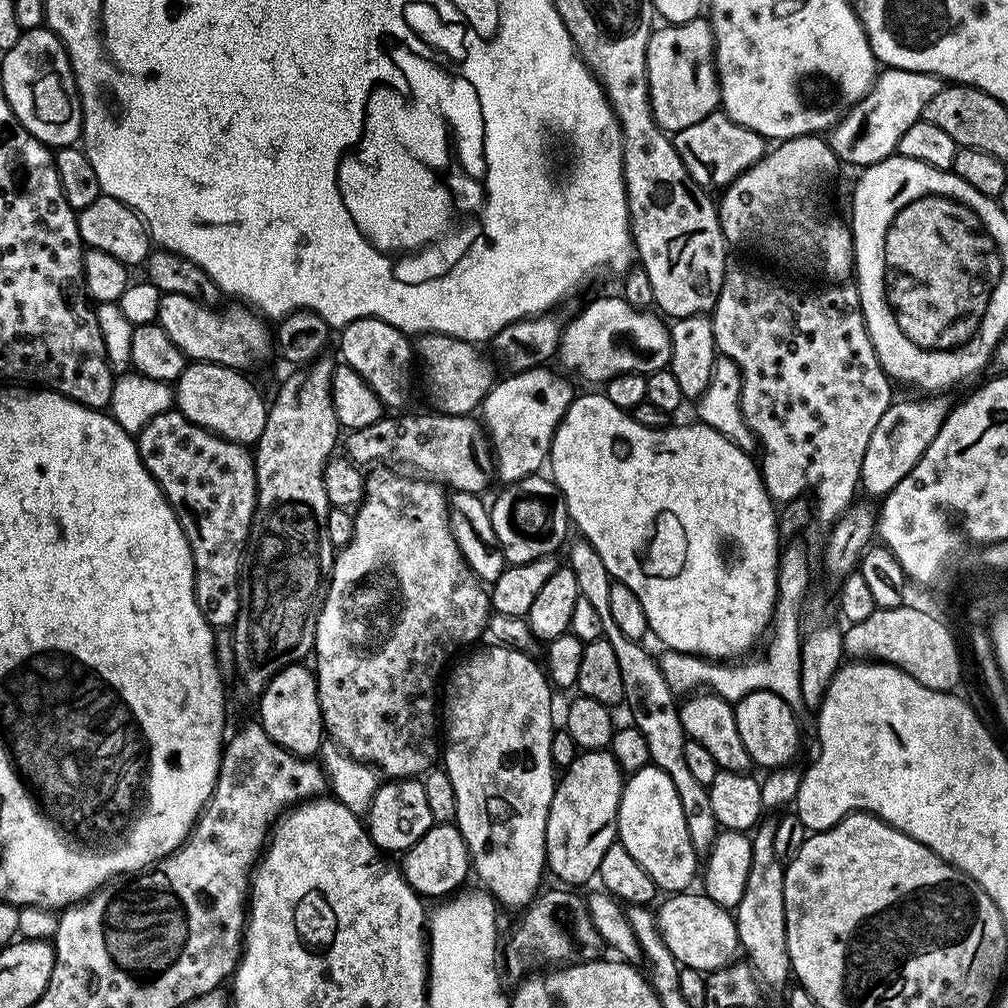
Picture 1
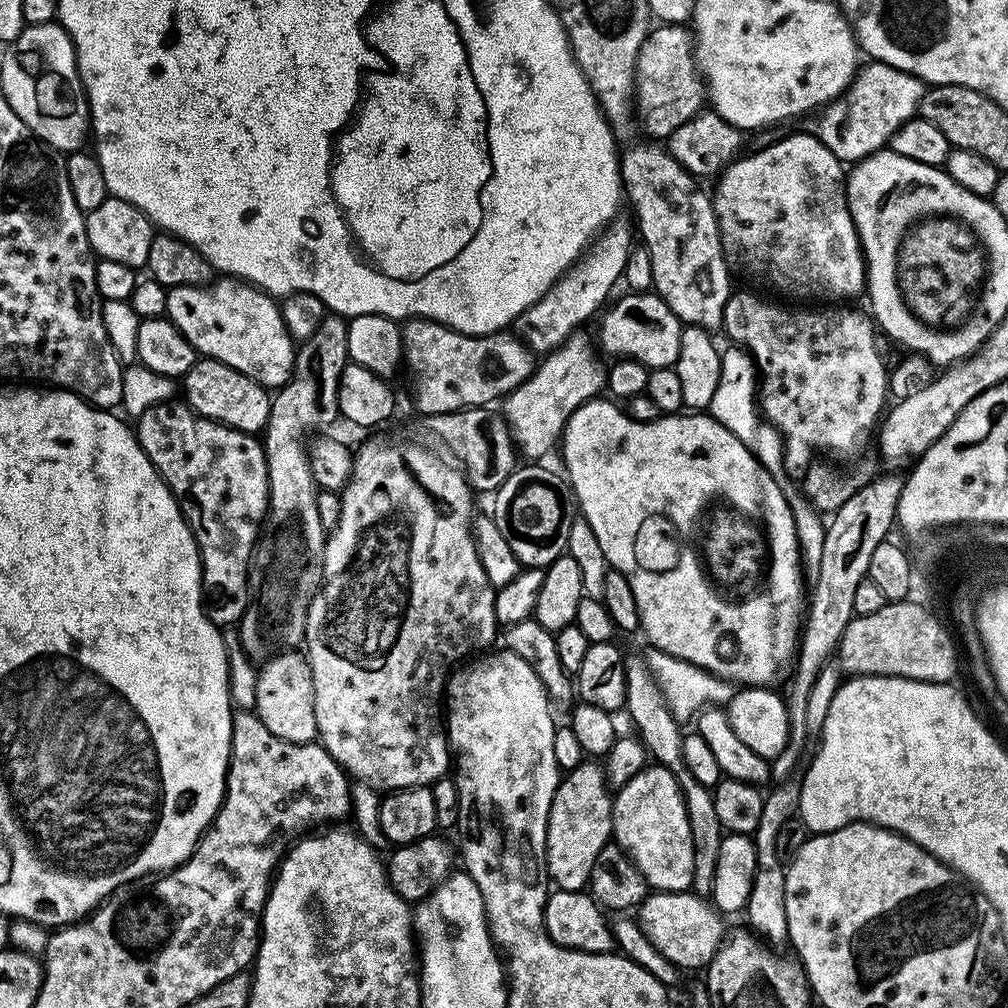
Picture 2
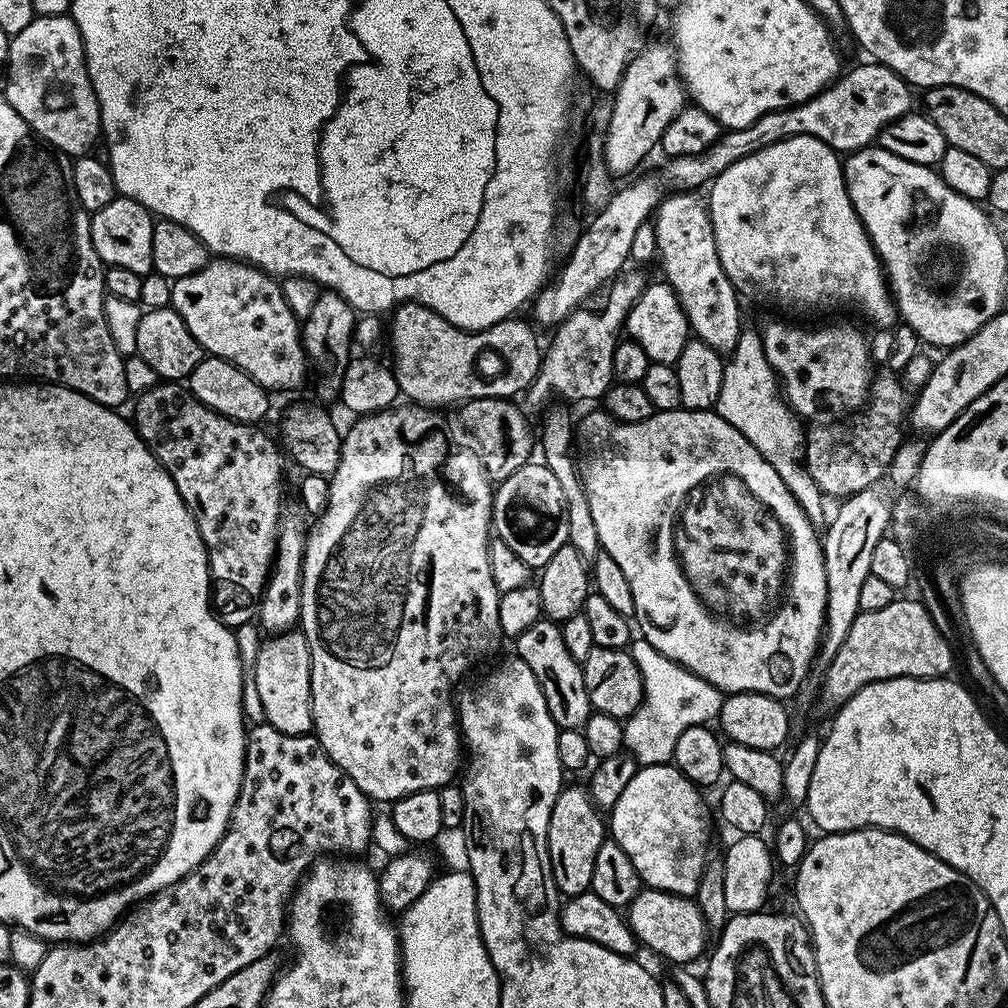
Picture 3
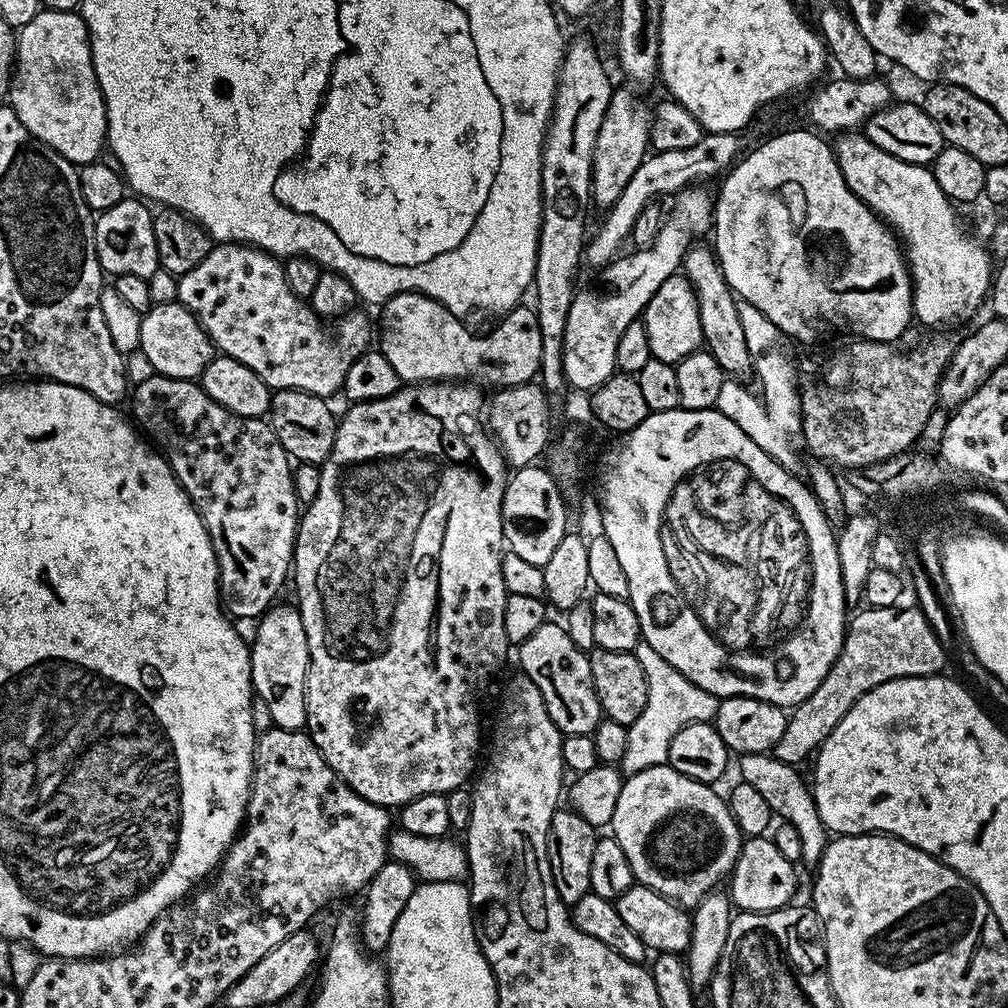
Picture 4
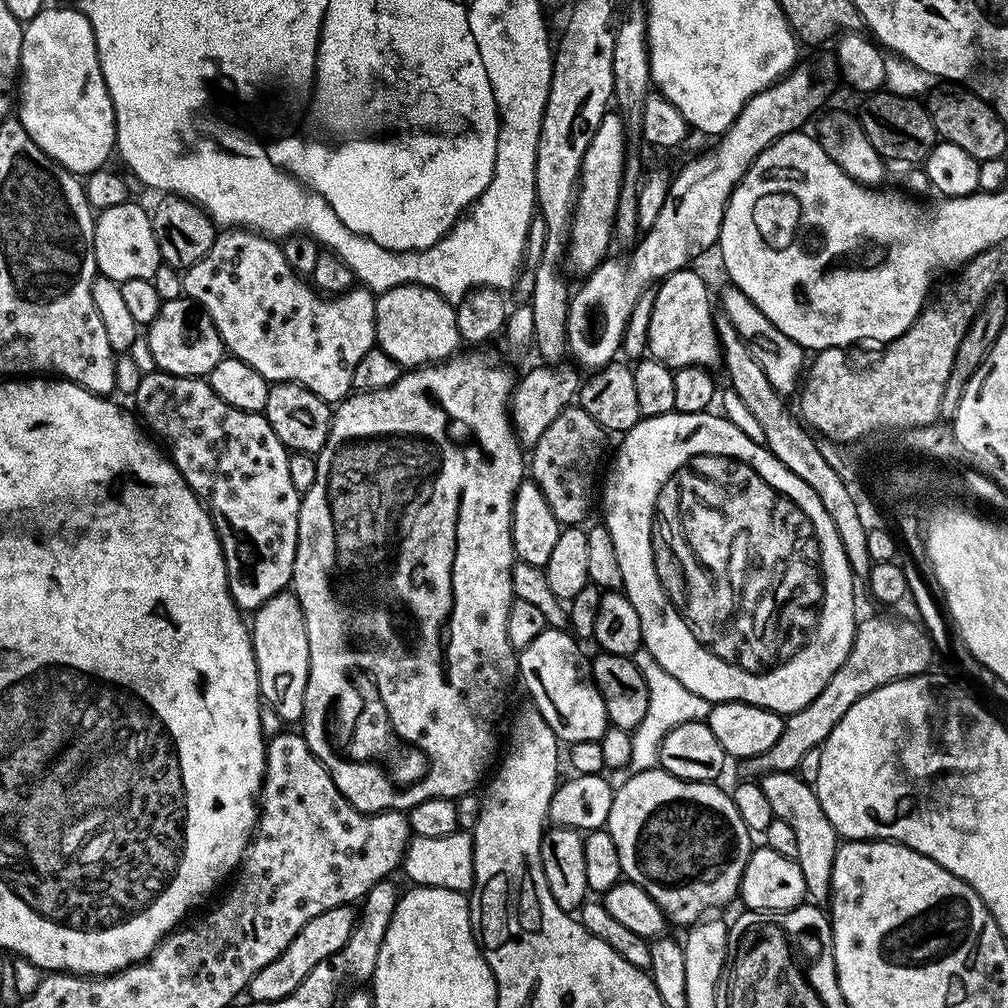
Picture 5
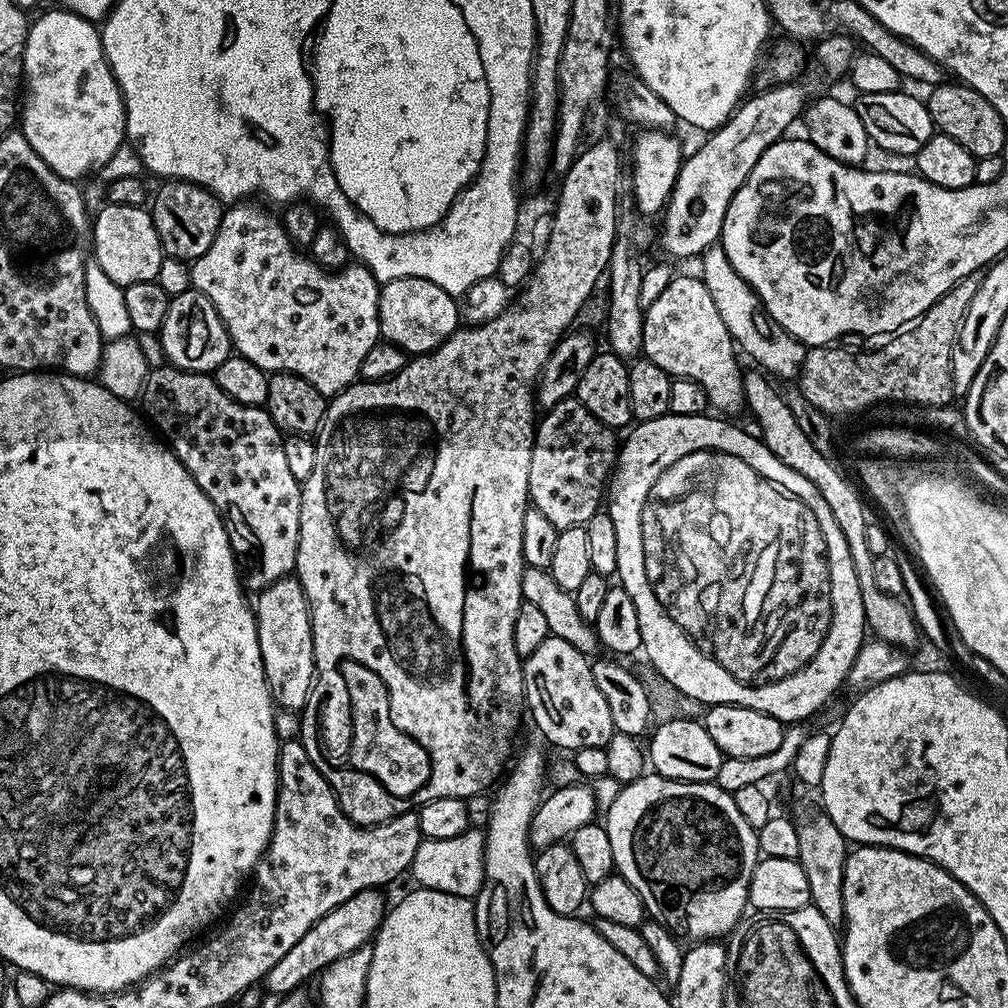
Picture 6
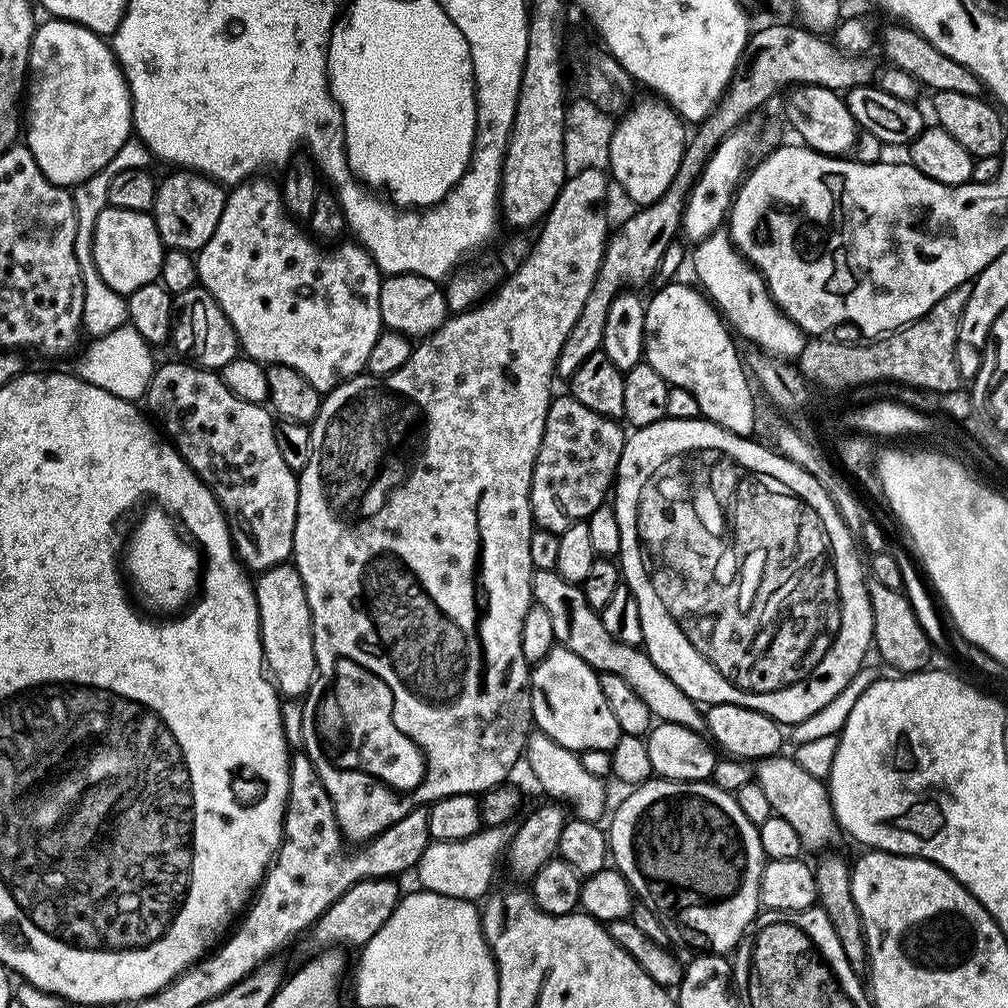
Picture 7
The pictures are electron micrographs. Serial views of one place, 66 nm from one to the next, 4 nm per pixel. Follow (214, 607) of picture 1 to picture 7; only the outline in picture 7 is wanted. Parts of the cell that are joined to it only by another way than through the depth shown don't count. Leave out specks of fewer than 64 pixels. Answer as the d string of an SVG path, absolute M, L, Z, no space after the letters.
M191 362L179 363L161 363L156 371L152 373L152 381L148 387L146 397L146 405L148 404L149 408L147 408L147 411L153 417L160 416L160 420L158 419L159 427L166 433L170 443L180 451L180 457L192 467L194 474L198 474L200 481L216 497L216 500L220 503L220 508L224 511L225 517L231 518L234 524L234 519L236 519L237 525L235 524L235 527L232 528L232 544L236 547L236 554L240 563L252 574L271 573L273 571L271 568L278 567L284 559L287 561L291 557L292 543L294 542L294 526L296 525L296 515L298 514L298 476L290 466L286 466L286 461L282 459L282 453L278 451L278 438L276 437L276 424L274 423L273 413L265 405L242 402L242 398L230 394L230 390L226 390L226 382L222 382L219 371L202 368Z

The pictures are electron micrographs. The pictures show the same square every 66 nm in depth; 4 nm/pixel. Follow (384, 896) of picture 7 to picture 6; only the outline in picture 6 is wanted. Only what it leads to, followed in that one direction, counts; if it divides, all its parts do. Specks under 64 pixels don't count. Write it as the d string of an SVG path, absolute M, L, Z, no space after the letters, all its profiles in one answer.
M375 888L362 890L354 894L354 898L342 902L342 906L330 910L322 919L314 922L314 926L310 926L310 930L306 930L306 934L302 934L302 938L294 942L294 947L268 971L262 981L263 987L268 987L273 992L273 997L283 998L289 992L303 989L304 983L312 975L313 979L323 972L326 966L330 966L330 962L365 947L375 937L376 929L386 915L386 903L384 904L380 895Z

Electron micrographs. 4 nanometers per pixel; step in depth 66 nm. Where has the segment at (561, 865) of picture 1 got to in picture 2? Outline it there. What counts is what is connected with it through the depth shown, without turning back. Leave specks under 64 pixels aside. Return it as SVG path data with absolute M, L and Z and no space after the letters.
M585 762L574 770L564 772L560 785L556 788L554 798L550 802L548 829L546 830L546 858L551 883L562 892L583 892L589 887L594 862L598 862L598 854L613 839L612 806L613 793L610 791L608 778L603 767L596 762Z

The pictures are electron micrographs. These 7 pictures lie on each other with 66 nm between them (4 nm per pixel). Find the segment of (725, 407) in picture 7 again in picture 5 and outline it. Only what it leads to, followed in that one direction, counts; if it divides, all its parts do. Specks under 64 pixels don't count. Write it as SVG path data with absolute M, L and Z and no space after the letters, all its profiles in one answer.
M691 267L678 270L670 274L665 280L659 281L657 287L657 297L654 300L653 312L650 314L648 330L648 349L651 359L662 362L667 368L707 368L715 369L721 363L720 340L716 336L716 316L712 312L714 300L708 297L708 284L699 276L692 272Z

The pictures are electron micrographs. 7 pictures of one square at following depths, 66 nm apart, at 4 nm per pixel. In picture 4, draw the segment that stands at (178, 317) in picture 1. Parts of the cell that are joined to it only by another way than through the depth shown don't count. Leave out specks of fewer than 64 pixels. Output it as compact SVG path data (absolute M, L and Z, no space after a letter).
M217 243L186 275L177 279L179 303L185 304L206 330L213 345L223 355L242 362L273 390L297 388L315 396L332 398L344 386L346 370L369 347L368 339L374 332L368 329L368 316L360 310L345 313L335 321L332 336L323 328L322 320L301 297L295 296L284 281L284 265L269 252L251 244Z

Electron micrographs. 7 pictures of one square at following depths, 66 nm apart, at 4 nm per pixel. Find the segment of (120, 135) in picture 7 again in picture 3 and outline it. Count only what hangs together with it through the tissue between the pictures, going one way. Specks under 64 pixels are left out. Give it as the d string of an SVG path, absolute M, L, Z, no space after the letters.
M36 16L17 36L8 42L8 81L2 88L2 94L22 114L33 132L45 145L51 146L57 153L68 158L85 155L95 140L101 139L100 107L90 82L88 63L84 60L84 43L78 26L67 16Z

